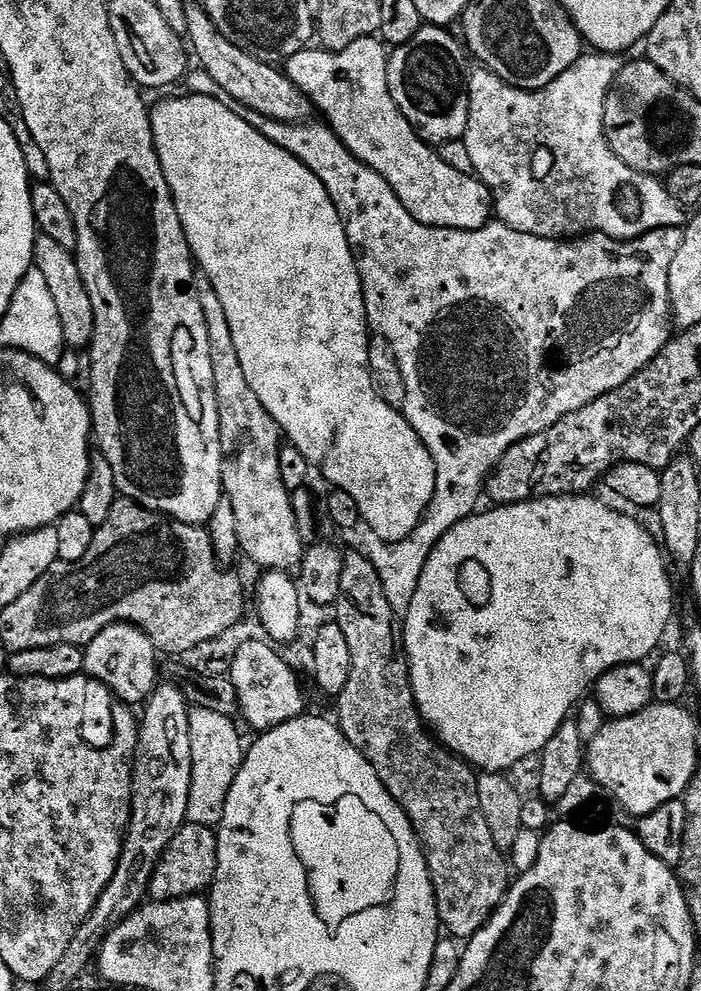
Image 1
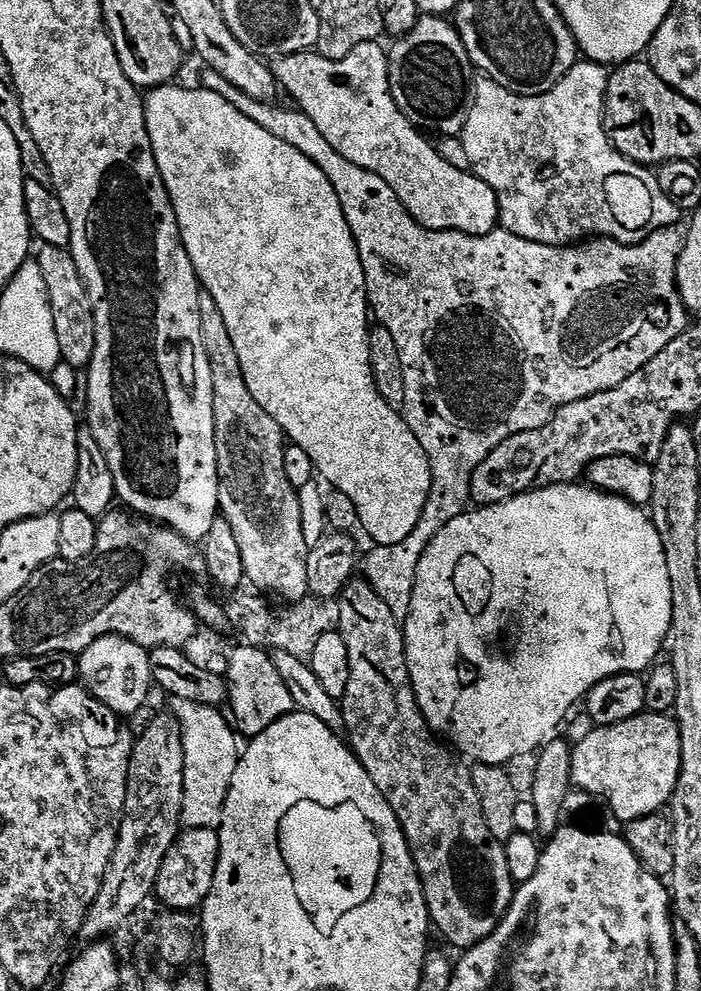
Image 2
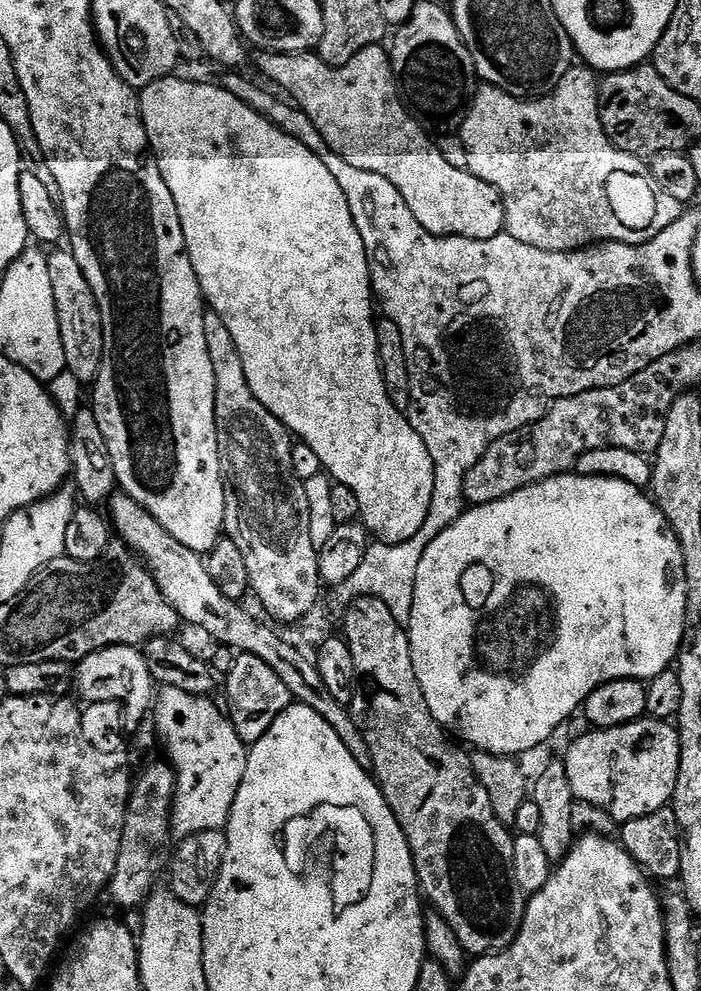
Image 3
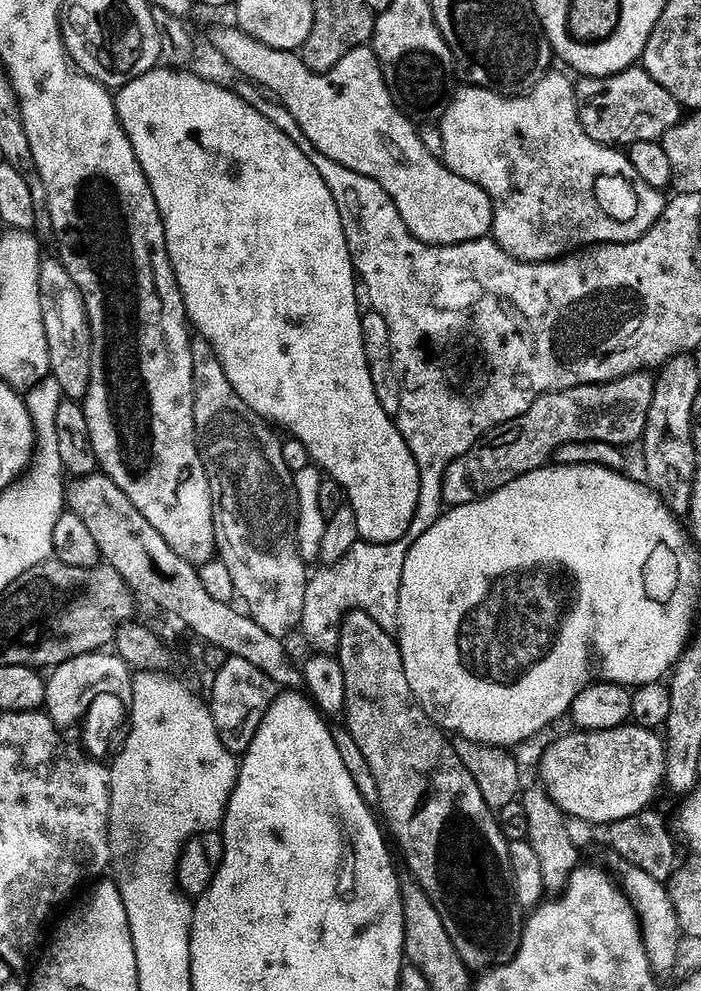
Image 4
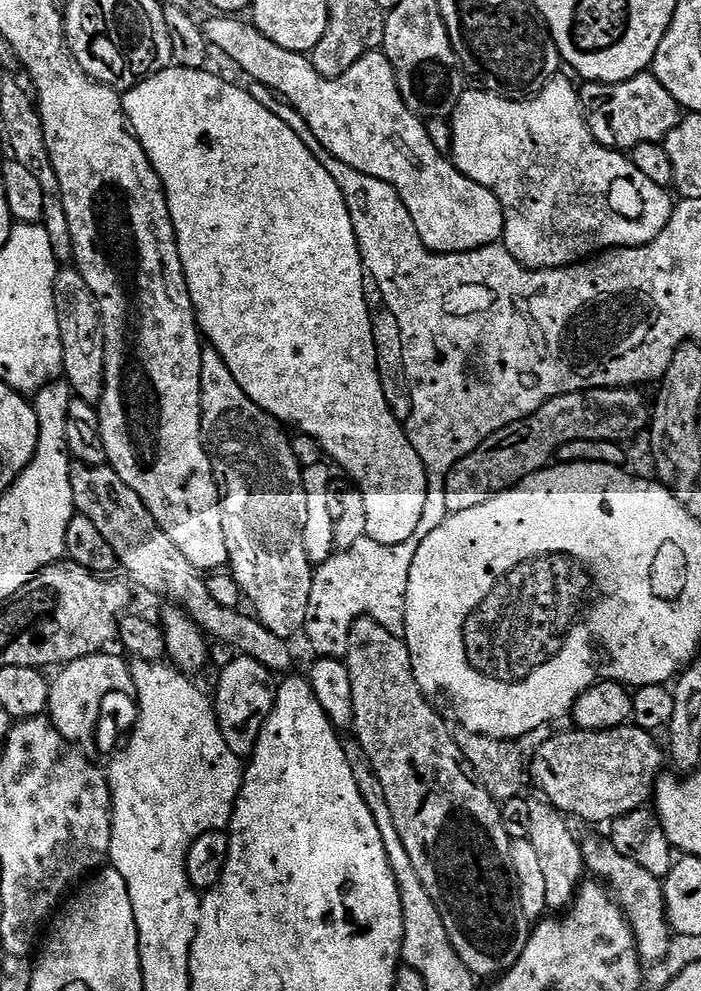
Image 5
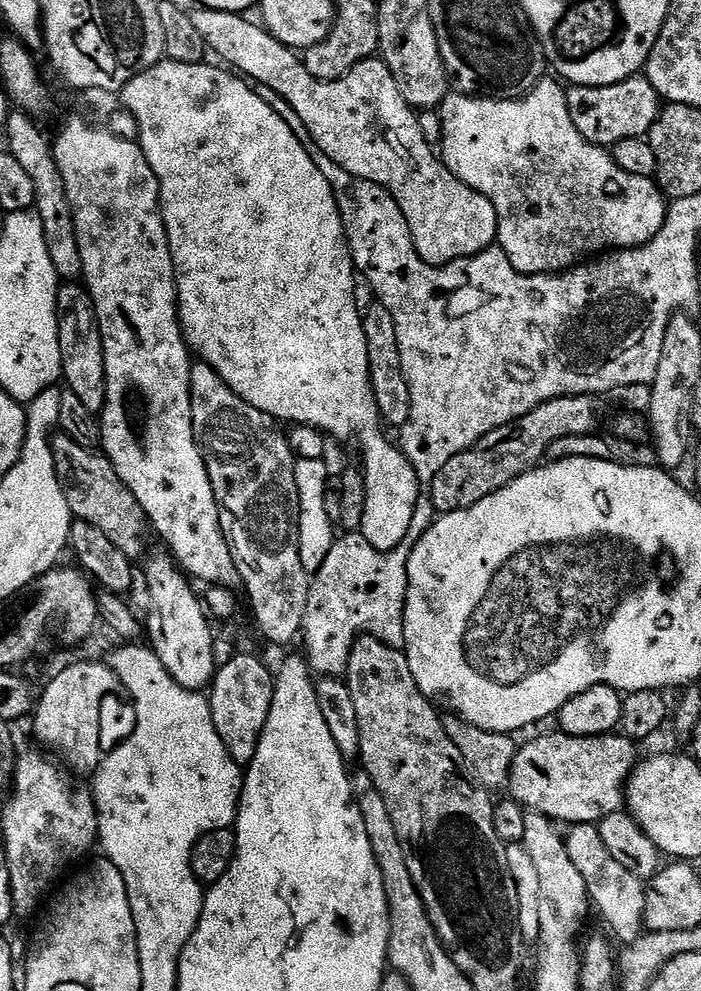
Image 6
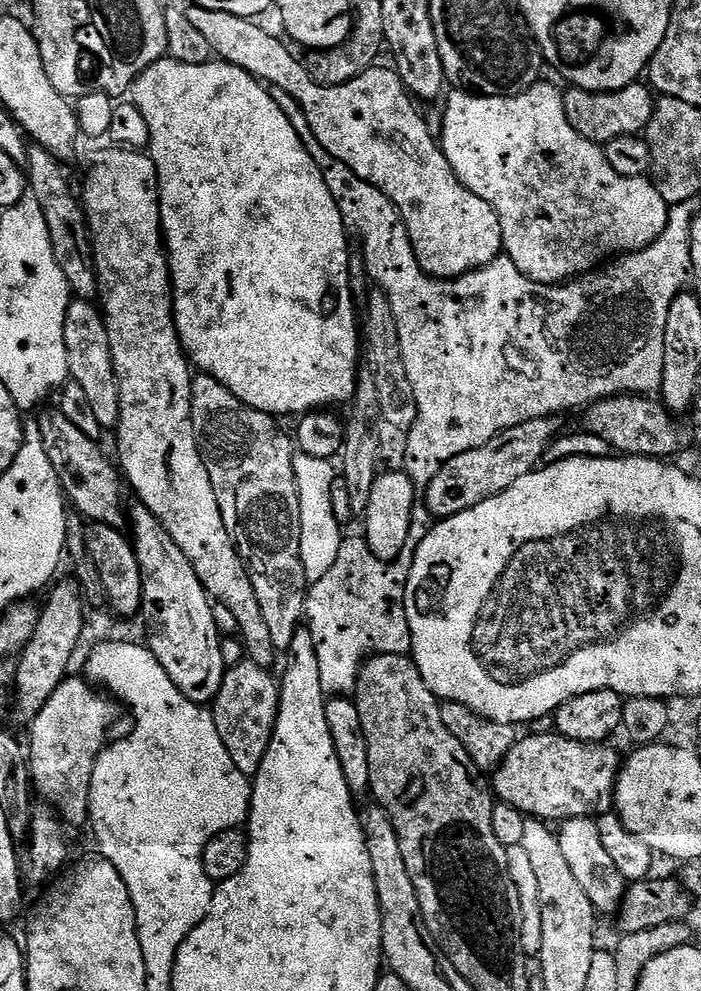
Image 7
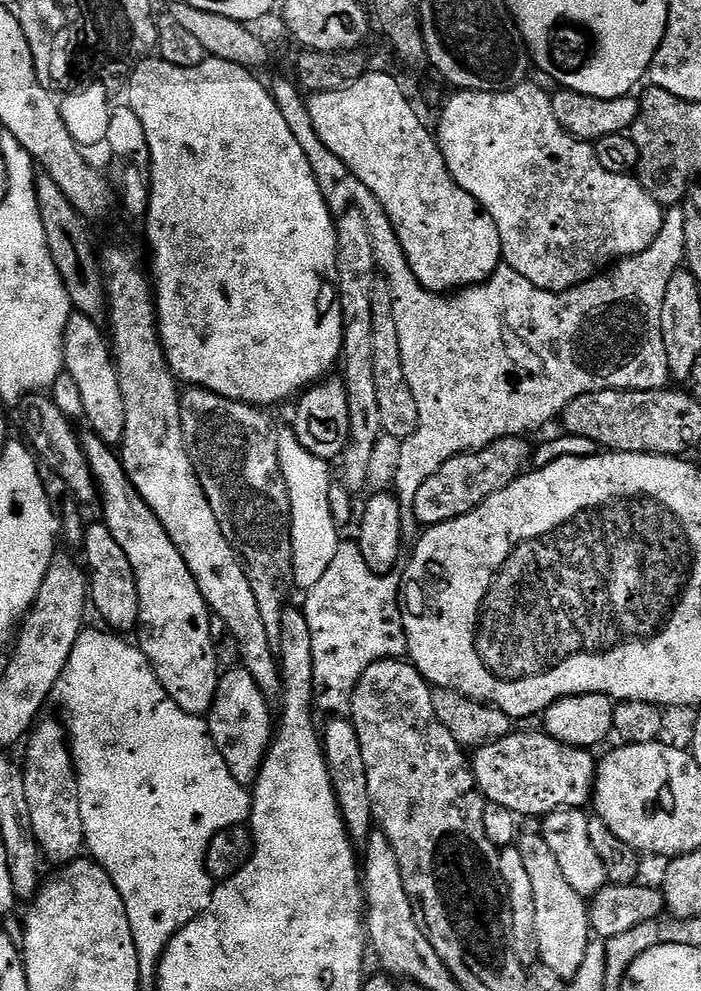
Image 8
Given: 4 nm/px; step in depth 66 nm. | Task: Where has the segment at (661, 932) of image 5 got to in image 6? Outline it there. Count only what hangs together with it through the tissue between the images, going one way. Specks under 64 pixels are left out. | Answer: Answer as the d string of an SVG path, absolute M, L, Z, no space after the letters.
M577 824L571 829L572 833L567 833L568 853L570 860L574 862L574 866L578 866L582 879L586 882L586 890L588 891L588 899L600 911L605 922L612 927L611 935L623 942L631 942L645 931L644 911L646 910L646 898L648 890L645 881L640 880L634 874L630 874L630 870L626 870L626 866L622 866L622 862L618 862L614 858L614 854L610 854L610 850L606 850L606 842L602 842L602 834L596 824Z

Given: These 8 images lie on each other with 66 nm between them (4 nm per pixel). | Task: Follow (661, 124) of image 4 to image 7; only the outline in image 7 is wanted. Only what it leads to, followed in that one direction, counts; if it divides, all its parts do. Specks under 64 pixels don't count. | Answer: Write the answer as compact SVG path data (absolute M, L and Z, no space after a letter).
M640 82L628 84L617 92L587 92L585 88L569 87L564 92L566 118L570 118L570 126L574 126L580 136L601 146L622 135L635 136L643 133L652 117L654 96L642 85Z

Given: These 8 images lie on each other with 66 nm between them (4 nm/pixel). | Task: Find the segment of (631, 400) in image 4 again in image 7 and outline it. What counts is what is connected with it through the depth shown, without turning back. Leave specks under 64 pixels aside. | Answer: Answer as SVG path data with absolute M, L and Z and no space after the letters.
M543 416L534 418L530 422L522 422L522 426L514 426L510 430L490 438L490 442L486 442L486 446L478 446L474 450L466 450L466 454L458 454L458 458L450 458L450 462L446 462L446 466L442 466L442 470L438 470L438 474L430 482L430 486L423 489L422 502L428 507L428 512L434 518L447 518L454 514L462 514L462 510L470 510L474 506L478 506L478 502L486 502L486 498L494 498L498 494L502 494L502 490L514 486L514 482L518 482L518 478L535 472L543 461L546 450L552 445L552 441L561 435L562 429L560 429L558 421L556 416Z

